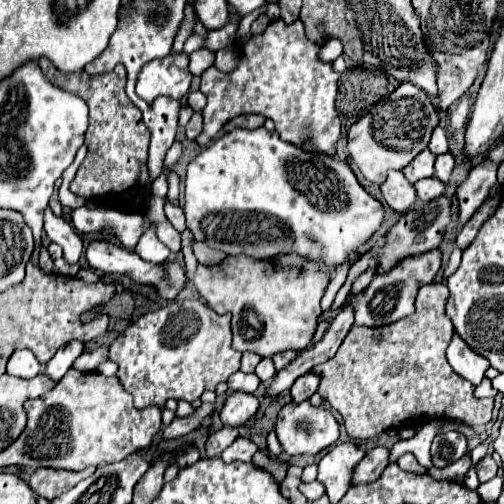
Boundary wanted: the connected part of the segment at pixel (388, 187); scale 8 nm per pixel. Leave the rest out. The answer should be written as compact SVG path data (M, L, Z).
M390 170L380 190L382 190L386 204L396 212L406 212L416 202L416 190L410 182L406 182L400 170Z

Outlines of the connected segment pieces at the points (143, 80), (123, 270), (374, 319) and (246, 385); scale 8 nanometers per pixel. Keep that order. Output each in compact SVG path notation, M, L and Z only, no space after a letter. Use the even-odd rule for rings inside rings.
M168 54L162 60L148 62L136 84L136 94L146 100L154 100L158 96L168 96L174 100L182 100L190 90L192 74L188 70L188 56Z
M94 240L88 248L86 248L86 258L88 264L94 270L100 272L114 272L114 274L122 274L122 276L130 276L132 282L136 284L148 284L154 286L158 292L160 300L176 300L180 296L180 292L186 286L186 272L182 268L182 264L178 262L168 262L168 264L152 264L152 262L144 262L136 252L130 252L114 242L102 242L102 240Z
M432 250L432 252L420 254L418 258L406 258L406 262L400 262L394 270L390 270L390 274L376 276L362 294L356 294L348 300L348 304L358 302L358 310L354 310L356 324L378 328L378 326L392 324L404 316L410 316L414 312L416 290L420 290L424 284L430 284L434 280L436 272L440 270L440 258L442 254L438 250Z
M234 372L228 378L228 388L230 390L244 390L244 392L256 392L260 380L256 374L246 374L246 372Z

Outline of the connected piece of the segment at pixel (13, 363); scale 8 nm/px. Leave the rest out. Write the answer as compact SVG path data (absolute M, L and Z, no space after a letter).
M14 350L6 364L6 374L16 378L34 378L40 372L40 362L30 350Z

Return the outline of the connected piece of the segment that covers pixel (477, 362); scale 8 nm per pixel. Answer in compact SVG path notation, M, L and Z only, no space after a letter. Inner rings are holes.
M456 332L452 334L446 356L454 372L470 380L472 384L480 384L480 380L484 378L484 372L490 368L486 358L482 358L480 354L474 354L474 350Z

